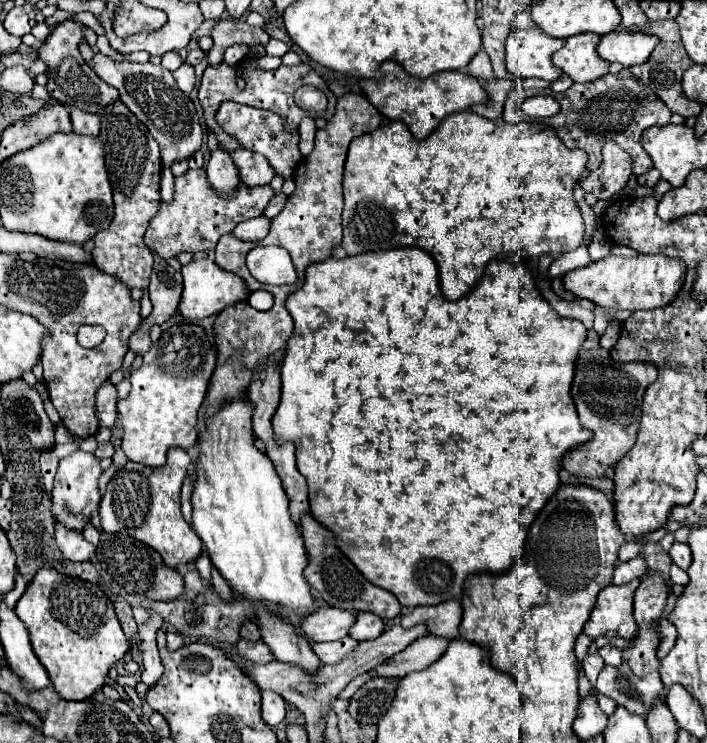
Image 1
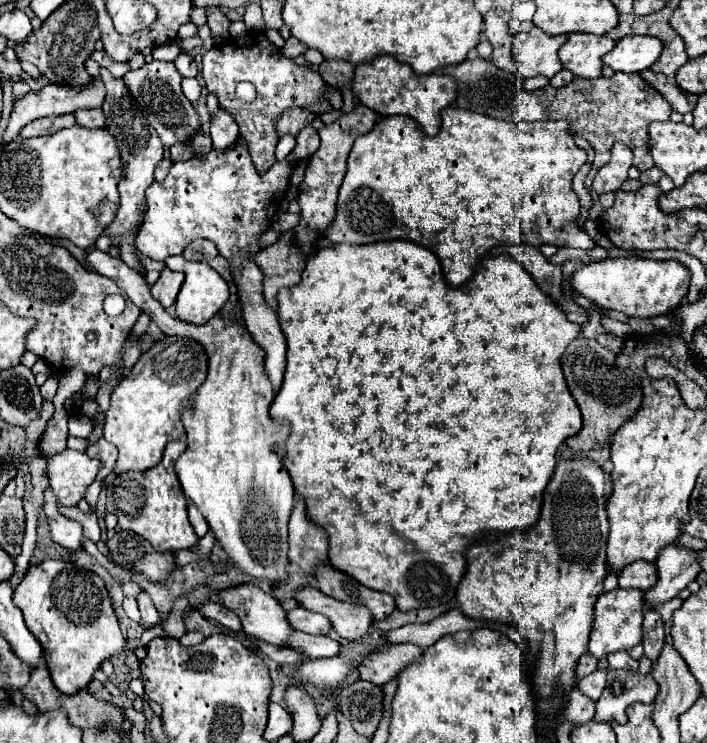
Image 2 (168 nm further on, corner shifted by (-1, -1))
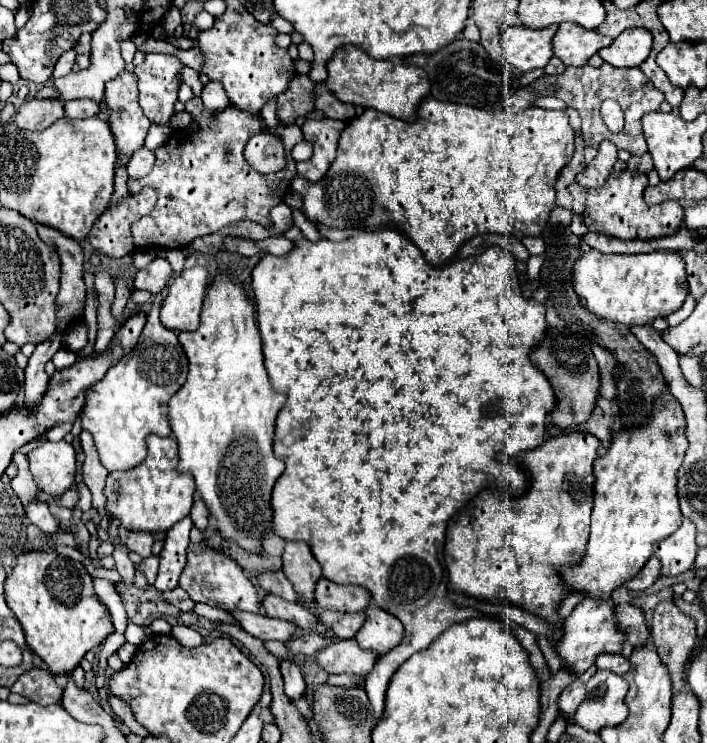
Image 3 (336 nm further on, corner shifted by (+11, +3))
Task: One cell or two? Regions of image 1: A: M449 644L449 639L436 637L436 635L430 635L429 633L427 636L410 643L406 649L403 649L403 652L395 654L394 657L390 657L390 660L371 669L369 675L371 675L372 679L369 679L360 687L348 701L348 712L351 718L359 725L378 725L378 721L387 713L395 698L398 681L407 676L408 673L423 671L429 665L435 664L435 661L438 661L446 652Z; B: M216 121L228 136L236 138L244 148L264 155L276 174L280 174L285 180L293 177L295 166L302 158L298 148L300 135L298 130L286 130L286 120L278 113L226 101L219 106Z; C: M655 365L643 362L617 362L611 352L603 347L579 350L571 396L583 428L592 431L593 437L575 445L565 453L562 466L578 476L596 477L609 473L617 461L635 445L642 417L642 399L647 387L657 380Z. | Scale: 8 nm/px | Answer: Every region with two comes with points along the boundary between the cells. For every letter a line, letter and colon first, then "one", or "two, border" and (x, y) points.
A: two, border (372, 678), (378, 675), (395, 677), (399, 680)
B: one
C: one

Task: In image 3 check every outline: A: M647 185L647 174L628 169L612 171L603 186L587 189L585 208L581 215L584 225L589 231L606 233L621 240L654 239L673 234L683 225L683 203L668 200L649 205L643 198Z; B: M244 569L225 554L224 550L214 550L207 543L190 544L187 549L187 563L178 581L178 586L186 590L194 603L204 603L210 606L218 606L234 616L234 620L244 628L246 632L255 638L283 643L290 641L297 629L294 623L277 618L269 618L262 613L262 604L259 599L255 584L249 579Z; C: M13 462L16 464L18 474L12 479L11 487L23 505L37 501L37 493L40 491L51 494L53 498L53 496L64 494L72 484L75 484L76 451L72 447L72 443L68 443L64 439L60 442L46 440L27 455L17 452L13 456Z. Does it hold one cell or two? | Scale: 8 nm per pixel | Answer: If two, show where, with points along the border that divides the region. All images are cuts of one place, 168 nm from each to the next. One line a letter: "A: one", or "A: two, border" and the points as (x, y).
A: one
B: two, border (261, 612), (234, 609), (231, 613)
C: two, border (27, 455), (31, 477), (41, 490)

